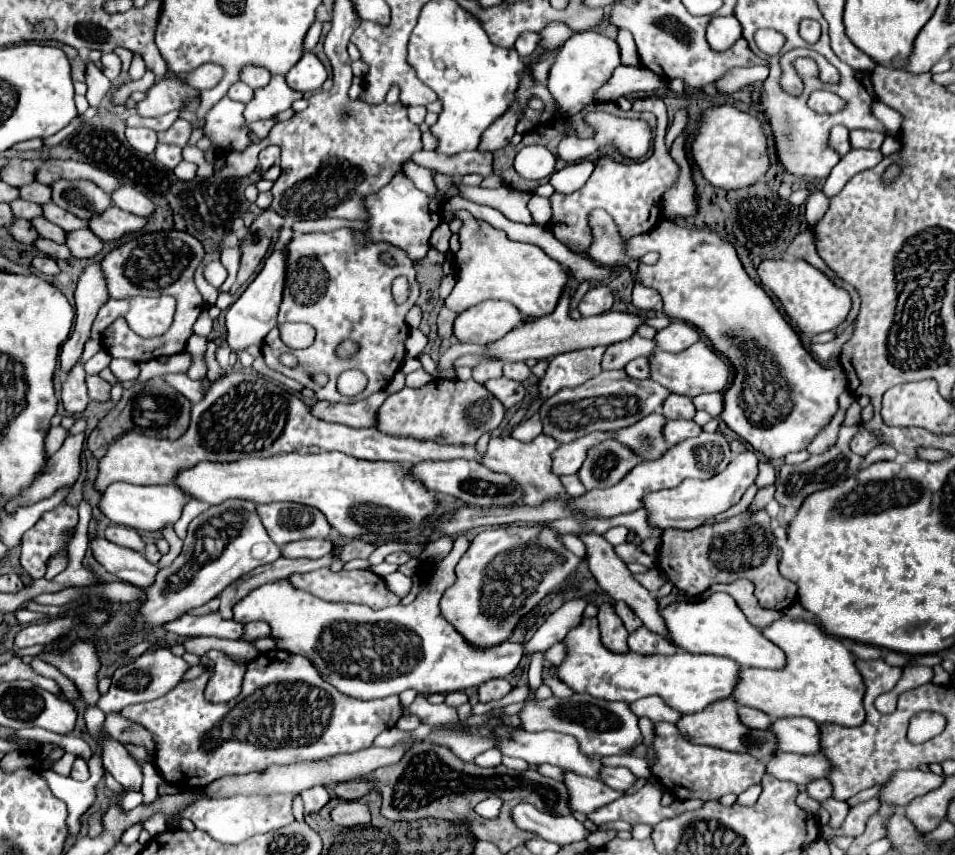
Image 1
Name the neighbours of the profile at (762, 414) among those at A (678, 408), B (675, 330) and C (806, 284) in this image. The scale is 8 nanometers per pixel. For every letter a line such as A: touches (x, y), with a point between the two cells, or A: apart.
A: apart
B: touches (690, 324)
C: touches (793, 327)

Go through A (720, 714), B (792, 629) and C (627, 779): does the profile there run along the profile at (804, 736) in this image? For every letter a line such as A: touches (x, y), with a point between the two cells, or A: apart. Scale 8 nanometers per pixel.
A: touches (776, 737)
B: touches (798, 717)
C: apart

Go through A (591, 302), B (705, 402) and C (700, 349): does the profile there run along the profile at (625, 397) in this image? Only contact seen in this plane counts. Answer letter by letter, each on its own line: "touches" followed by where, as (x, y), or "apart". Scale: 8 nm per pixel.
A: apart
B: apart
C: touches (660, 384)

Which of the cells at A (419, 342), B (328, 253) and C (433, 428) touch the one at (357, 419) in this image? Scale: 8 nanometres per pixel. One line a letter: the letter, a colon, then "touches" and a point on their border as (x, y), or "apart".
A: apart
B: touches (349, 402)
C: touches (378, 411)

